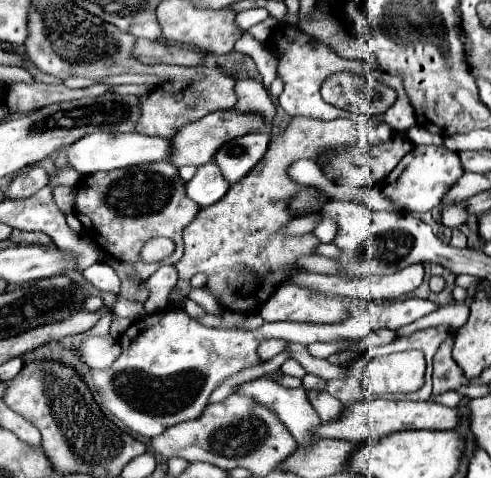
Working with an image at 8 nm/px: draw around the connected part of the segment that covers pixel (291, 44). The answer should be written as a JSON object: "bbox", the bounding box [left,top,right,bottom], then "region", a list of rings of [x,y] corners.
{"bbox":[269,26,365,120],"region":[[[281,26],[273,38],[269,38],[271,50],[279,60],[277,66],[277,76],[285,82],[285,90],[279,96],[281,108],[289,116],[305,116],[305,118],[315,118],[315,120],[335,120],[335,118],[357,118],[357,114],[351,114],[347,110],[335,108],[327,104],[323,98],[319,98],[319,86],[323,80],[335,72],[365,72],[365,64],[361,60],[345,60],[339,54],[333,52],[331,46],[315,40],[309,34],[303,34],[295,30],[295,36],[287,32],[287,26]]]}

